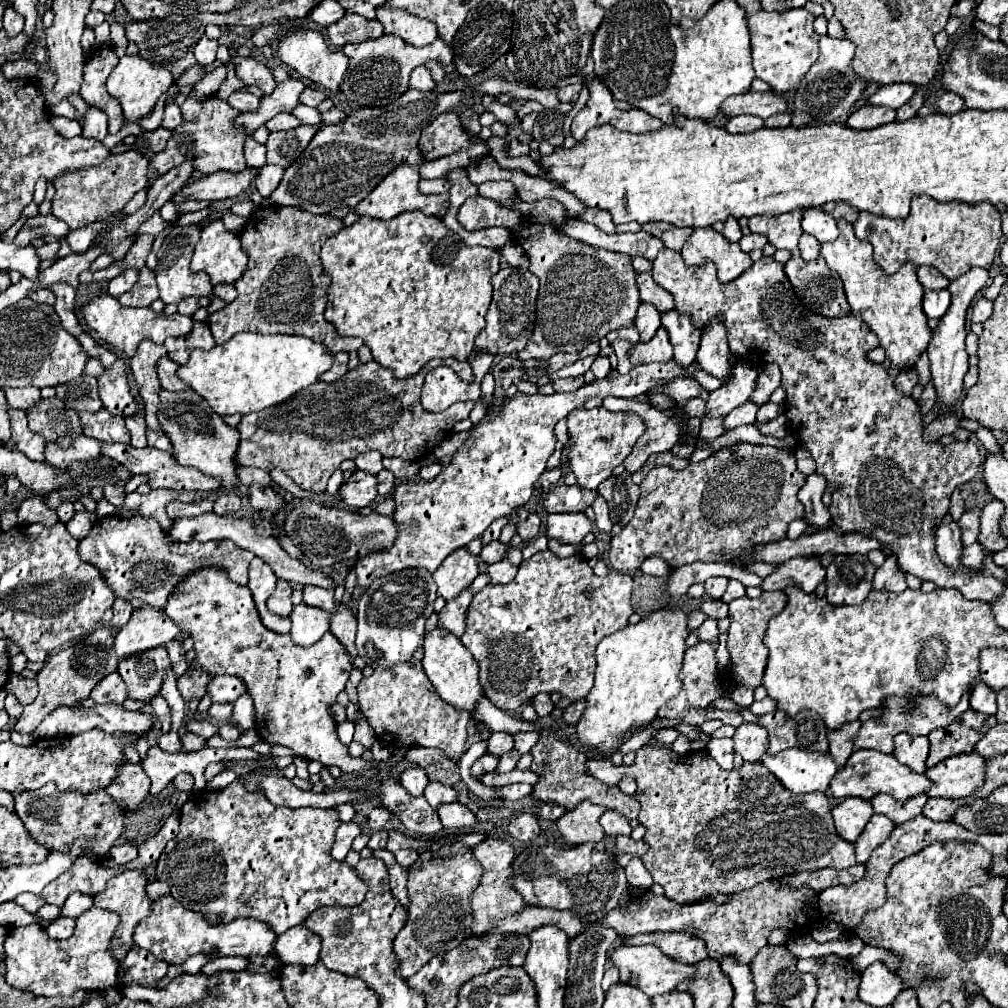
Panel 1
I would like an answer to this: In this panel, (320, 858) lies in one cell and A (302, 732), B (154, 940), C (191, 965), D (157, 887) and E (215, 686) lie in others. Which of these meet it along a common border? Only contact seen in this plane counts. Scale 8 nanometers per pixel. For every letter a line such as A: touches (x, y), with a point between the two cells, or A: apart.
A: apart
B: touches (219, 922)
C: apart
D: touches (166, 882)
E: apart

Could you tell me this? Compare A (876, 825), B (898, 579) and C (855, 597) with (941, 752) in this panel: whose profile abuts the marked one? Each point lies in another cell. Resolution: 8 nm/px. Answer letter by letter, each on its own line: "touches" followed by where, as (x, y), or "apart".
A: apart
B: apart
C: apart

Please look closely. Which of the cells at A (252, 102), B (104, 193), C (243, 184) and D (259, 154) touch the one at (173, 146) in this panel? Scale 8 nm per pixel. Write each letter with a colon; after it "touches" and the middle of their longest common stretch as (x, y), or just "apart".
A: touches (231, 106)
B: touches (148, 162)
C: touches (225, 171)
D: touches (243, 152)

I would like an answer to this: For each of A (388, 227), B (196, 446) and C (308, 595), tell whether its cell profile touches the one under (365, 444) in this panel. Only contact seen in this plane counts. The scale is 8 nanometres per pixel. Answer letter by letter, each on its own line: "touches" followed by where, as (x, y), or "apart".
A: touches (397, 376)
B: touches (237, 446)
C: apart

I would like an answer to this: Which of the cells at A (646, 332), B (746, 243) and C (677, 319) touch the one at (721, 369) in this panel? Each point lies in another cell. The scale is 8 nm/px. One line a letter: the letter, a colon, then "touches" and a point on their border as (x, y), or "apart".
A: apart
B: apart
C: touches (698, 345)

